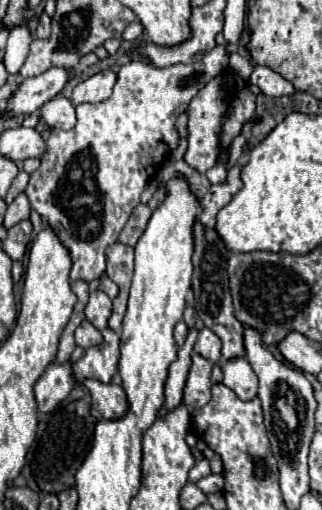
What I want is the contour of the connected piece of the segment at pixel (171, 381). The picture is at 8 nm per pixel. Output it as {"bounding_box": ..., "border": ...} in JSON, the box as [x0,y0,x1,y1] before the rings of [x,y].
{"bounding_box":[159,305,197,417],"border":[[[187,305],[185,309],[185,317],[183,321],[189,325],[191,333],[187,335],[185,345],[179,349],[177,359],[171,363],[169,367],[169,377],[165,381],[165,403],[159,409],[159,417],[165,417],[165,413],[169,413],[169,409],[177,409],[177,405],[181,405],[181,397],[183,397],[183,387],[187,381],[187,373],[189,373],[189,361],[191,361],[191,351],[193,351],[193,343],[197,339],[197,329],[193,327],[193,307]]]}

